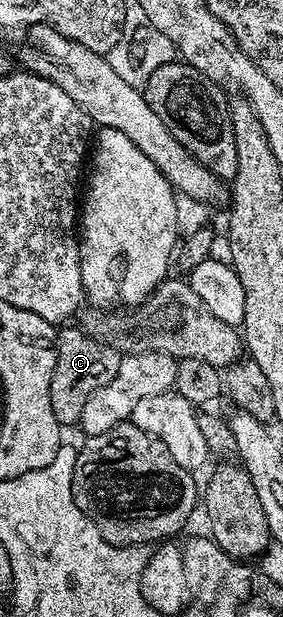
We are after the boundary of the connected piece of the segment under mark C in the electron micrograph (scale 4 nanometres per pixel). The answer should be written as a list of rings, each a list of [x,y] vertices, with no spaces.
[[[83,328],[59,330],[56,339],[56,366],[50,379],[50,407],[54,407],[54,415],[61,426],[75,426],[82,415],[82,409],[89,397],[98,386],[105,384],[114,375],[118,375],[121,352],[112,346],[92,337]]]

